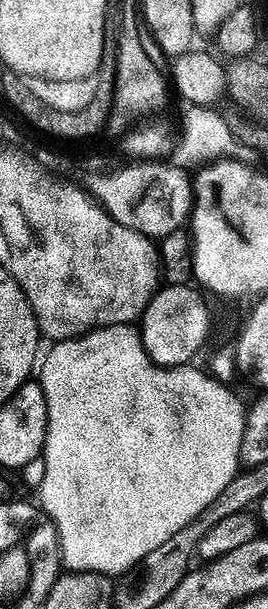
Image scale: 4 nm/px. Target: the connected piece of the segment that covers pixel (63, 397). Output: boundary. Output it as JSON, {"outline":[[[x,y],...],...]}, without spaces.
{"outline":[[[112,323],[106,327],[95,327],[91,331],[84,331],[79,335],[71,336],[69,339],[56,340],[52,344],[53,348],[49,352],[44,352],[43,358],[39,363],[39,382],[47,397],[47,439],[45,440],[45,451],[47,452],[48,466],[44,470],[43,481],[39,486],[41,500],[39,506],[49,519],[57,527],[57,539],[61,543],[61,562],[69,571],[98,571],[100,575],[110,577],[120,577],[126,571],[132,571],[139,561],[143,561],[143,557],[147,557],[147,553],[151,553],[154,549],[159,549],[159,545],[163,545],[163,541],[171,541],[171,537],[175,537],[175,533],[179,533],[187,525],[191,525],[191,521],[195,521],[195,517],[199,517],[199,513],[203,513],[203,509],[207,509],[207,505],[211,505],[215,501],[215,497],[219,497],[219,493],[223,493],[223,489],[229,482],[237,476],[239,464],[241,463],[241,442],[243,441],[243,429],[245,428],[245,417],[247,414],[246,404],[241,404],[241,399],[232,390],[230,384],[221,382],[220,379],[214,379],[208,370],[195,367],[196,365],[184,365],[178,367],[161,367],[148,356],[144,349],[141,334],[136,326],[127,323]]]}

